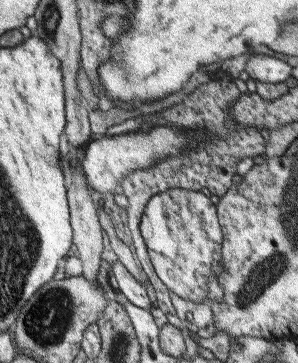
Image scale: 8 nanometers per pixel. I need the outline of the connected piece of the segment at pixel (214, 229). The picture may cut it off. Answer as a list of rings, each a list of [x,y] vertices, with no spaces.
[[[174,187],[151,198],[146,204],[139,228],[153,268],[168,289],[176,293],[178,297],[188,300],[190,304],[207,303],[209,277],[214,275],[217,278],[221,272],[220,261],[224,259],[221,253],[224,229],[221,227],[220,216],[217,214],[217,205],[200,191]]]

